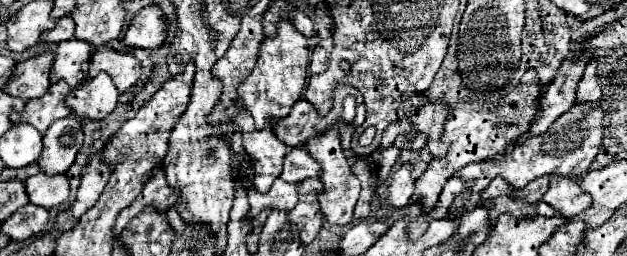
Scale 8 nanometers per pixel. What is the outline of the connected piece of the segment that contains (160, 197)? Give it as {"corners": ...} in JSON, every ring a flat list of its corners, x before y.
{"corners":[[156,167,154,169,154,175,144,183,142,193,134,199,134,203,130,207,126,207,120,213,120,217,116,221,116,237,128,225,128,221,132,217,136,217,144,207,150,207,152,205,152,207,156,207,160,211,166,211,166,209,170,209,176,203,176,199,178,199,178,195,168,187,164,169,162,167]]}

